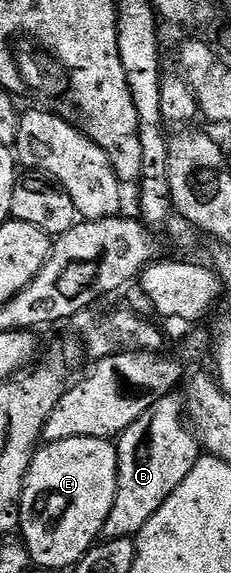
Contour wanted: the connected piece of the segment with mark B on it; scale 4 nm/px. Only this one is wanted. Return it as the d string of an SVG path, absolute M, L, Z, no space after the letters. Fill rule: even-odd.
M177 394L149 405L147 411L116 437L117 493L101 536L106 540L136 538L147 522L191 474L199 458L199 440L187 423L187 408Z

